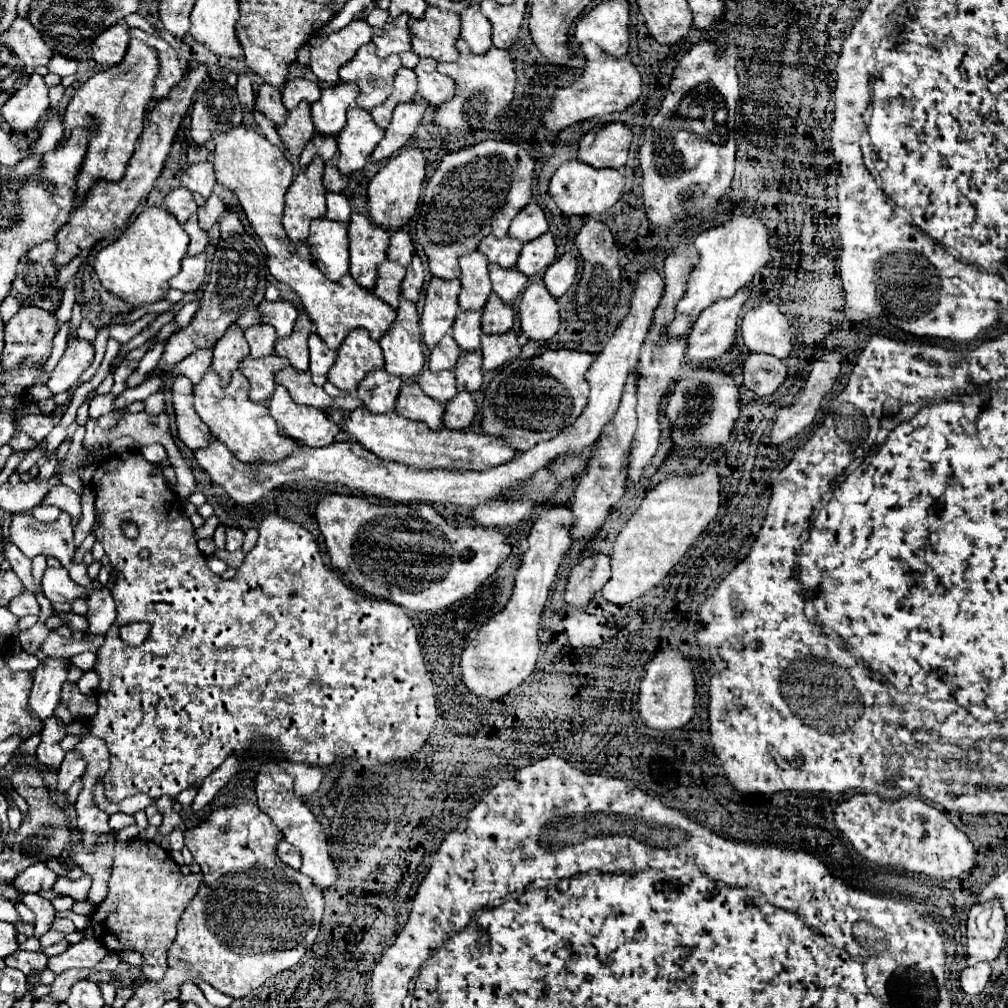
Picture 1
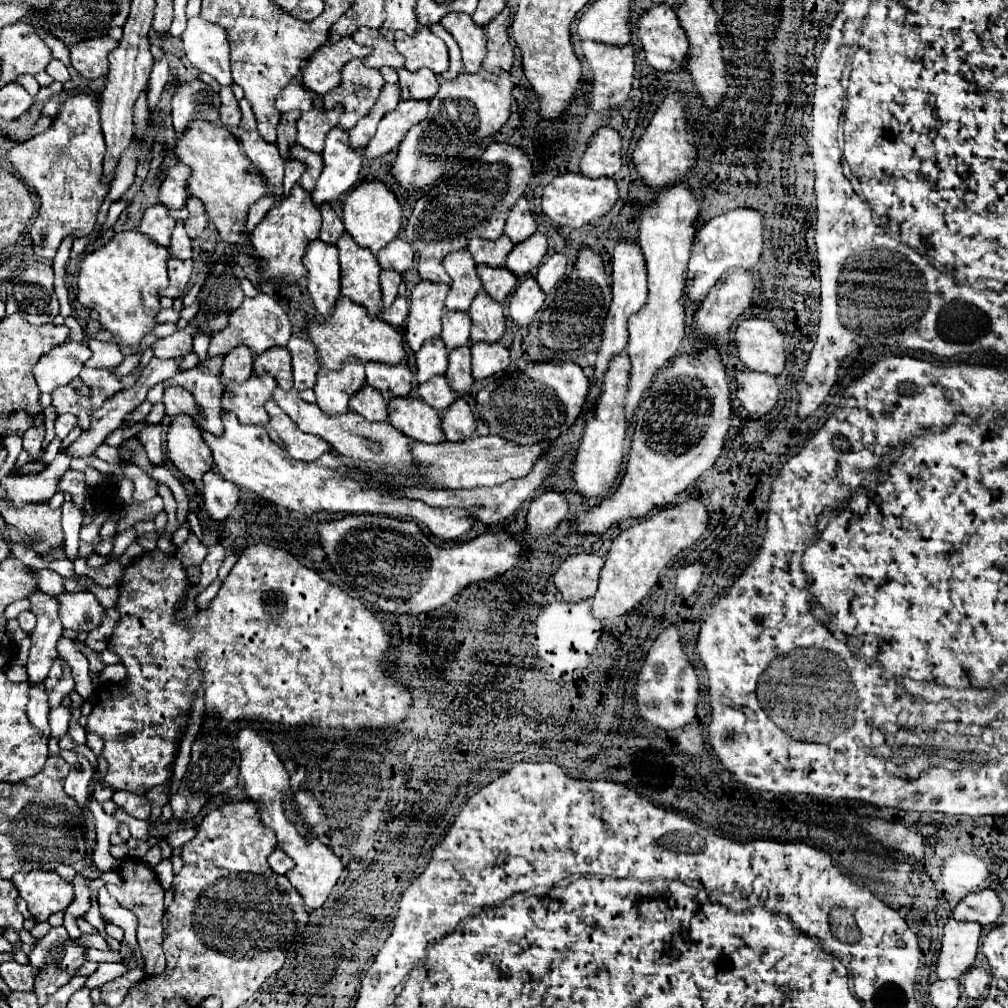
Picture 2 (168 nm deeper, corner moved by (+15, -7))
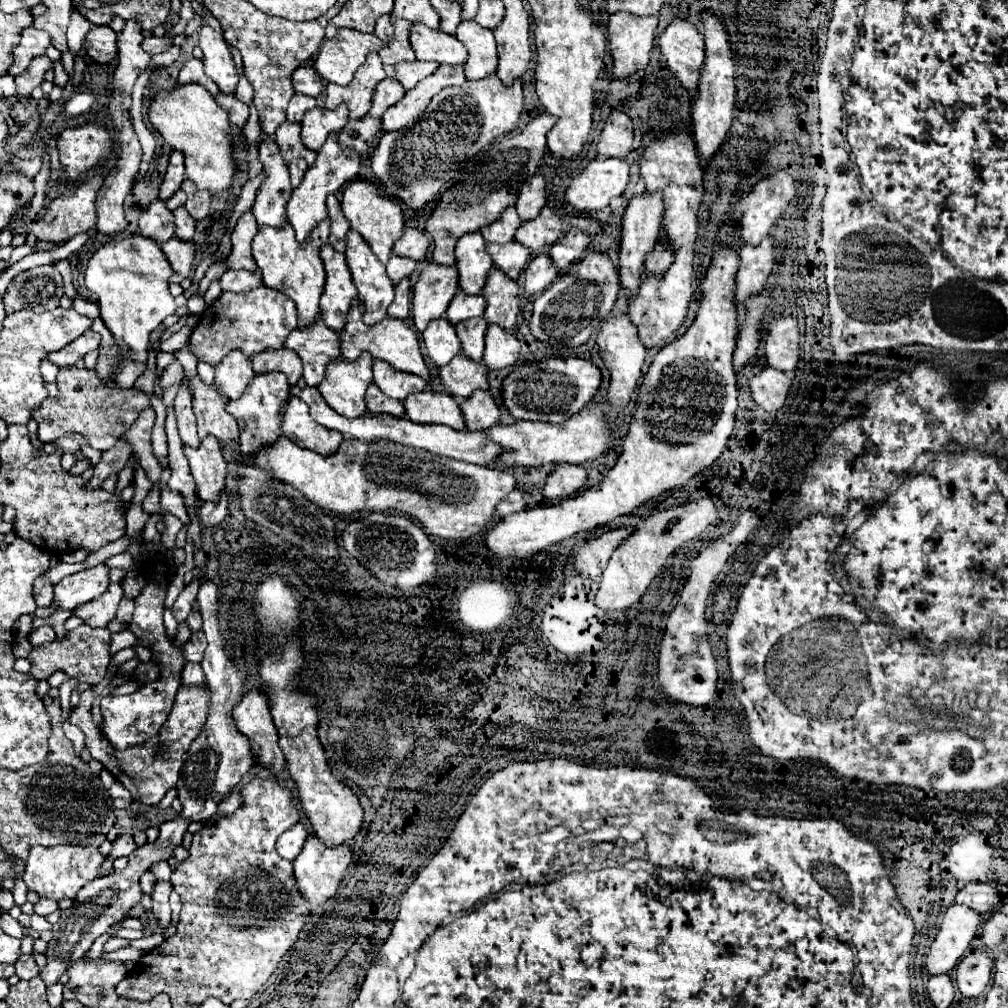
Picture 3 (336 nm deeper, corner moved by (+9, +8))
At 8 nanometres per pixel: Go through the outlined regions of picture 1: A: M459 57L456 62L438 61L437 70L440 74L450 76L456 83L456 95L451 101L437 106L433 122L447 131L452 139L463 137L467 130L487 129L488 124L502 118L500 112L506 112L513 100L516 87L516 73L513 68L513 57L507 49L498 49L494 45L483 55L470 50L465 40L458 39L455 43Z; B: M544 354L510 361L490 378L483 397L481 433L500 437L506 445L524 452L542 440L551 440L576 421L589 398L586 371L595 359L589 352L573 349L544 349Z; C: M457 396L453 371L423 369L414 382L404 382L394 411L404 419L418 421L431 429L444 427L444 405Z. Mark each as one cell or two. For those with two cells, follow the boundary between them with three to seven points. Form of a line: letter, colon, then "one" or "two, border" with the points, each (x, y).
A: one
B: one
C: two, border (413, 382), (428, 395), (443, 405)

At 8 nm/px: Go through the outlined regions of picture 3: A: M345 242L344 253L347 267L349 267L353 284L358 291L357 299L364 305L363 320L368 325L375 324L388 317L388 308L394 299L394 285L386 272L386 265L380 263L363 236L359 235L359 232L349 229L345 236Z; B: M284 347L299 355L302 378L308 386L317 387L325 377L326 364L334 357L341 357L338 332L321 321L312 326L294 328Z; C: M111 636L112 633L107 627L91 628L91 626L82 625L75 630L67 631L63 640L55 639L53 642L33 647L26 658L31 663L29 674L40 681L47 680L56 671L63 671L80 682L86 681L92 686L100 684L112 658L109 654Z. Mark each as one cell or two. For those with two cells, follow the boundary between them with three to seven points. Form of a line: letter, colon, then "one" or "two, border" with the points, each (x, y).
A: one
B: one
C: one

